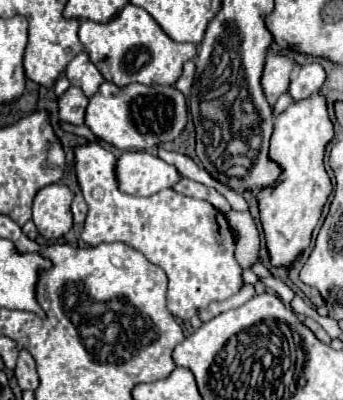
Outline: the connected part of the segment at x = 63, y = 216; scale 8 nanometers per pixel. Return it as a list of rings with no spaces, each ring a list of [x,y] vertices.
[[[52,183],[42,187],[34,197],[32,221],[46,241],[58,241],[72,229],[70,203],[74,195],[64,183]]]

